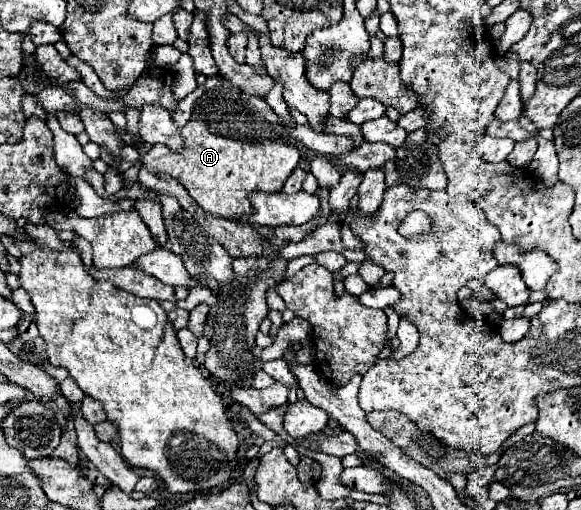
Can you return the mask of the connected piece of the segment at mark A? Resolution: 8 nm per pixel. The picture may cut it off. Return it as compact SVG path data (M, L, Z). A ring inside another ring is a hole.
M201 113L192 114L190 122L182 128L182 136L184 136L184 152L176 154L176 152L170 152L166 146L156 144L144 156L140 156L140 164L148 172L152 172L156 176L168 174L168 176L176 178L188 190L192 200L206 214L218 216L218 218L238 220L244 214L252 214L250 194L252 192L280 192L280 188L284 186L284 182L288 180L288 176L294 172L294 168L300 162L298 148L292 142L288 142L288 140L272 140L272 138L264 138L264 140L234 140L234 138L216 136L214 132L208 130L204 115Z

